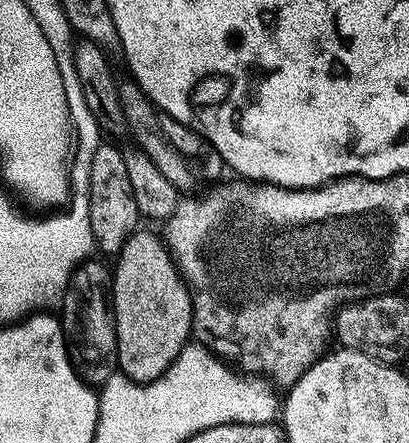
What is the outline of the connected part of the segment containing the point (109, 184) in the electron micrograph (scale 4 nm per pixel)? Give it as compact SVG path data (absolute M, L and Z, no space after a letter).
M117 144L99 145L96 155L92 155L92 167L88 167L88 219L92 223L94 244L99 254L110 255L121 251L123 243L136 232L140 222L136 195L132 195L132 182L128 179L126 153L114 145Z

